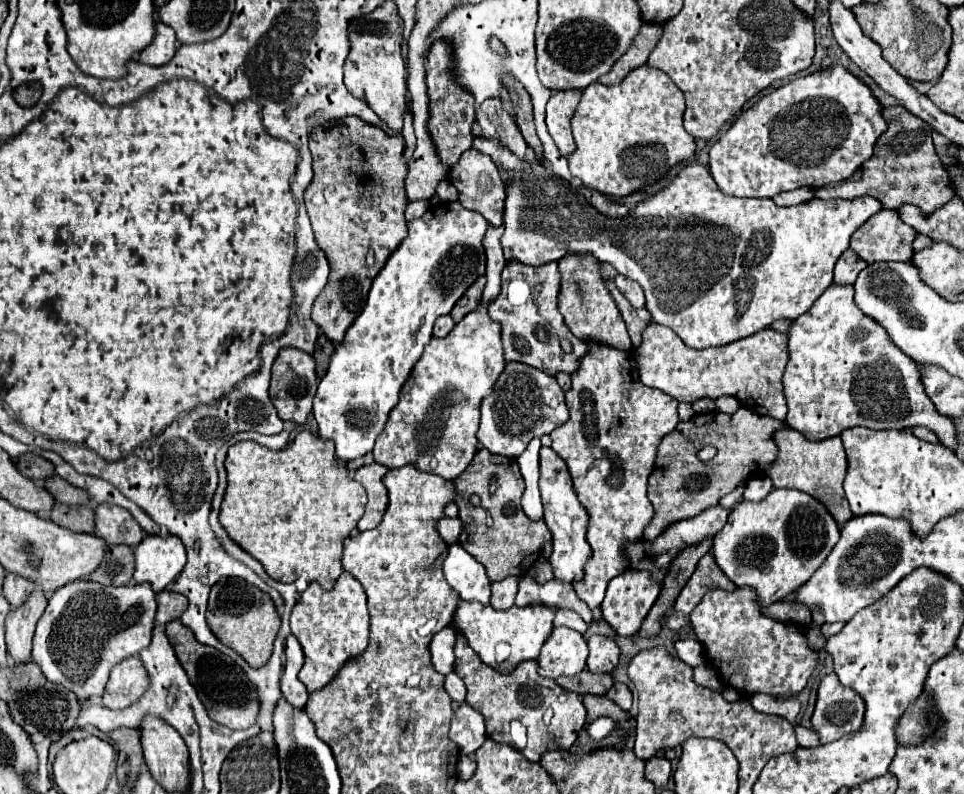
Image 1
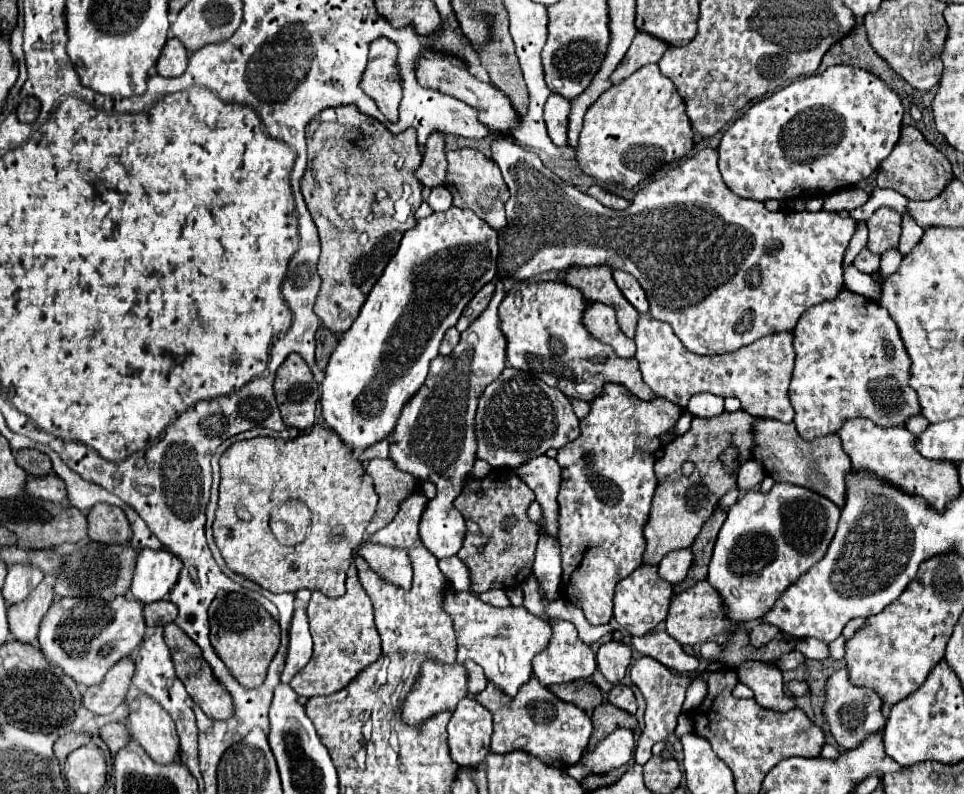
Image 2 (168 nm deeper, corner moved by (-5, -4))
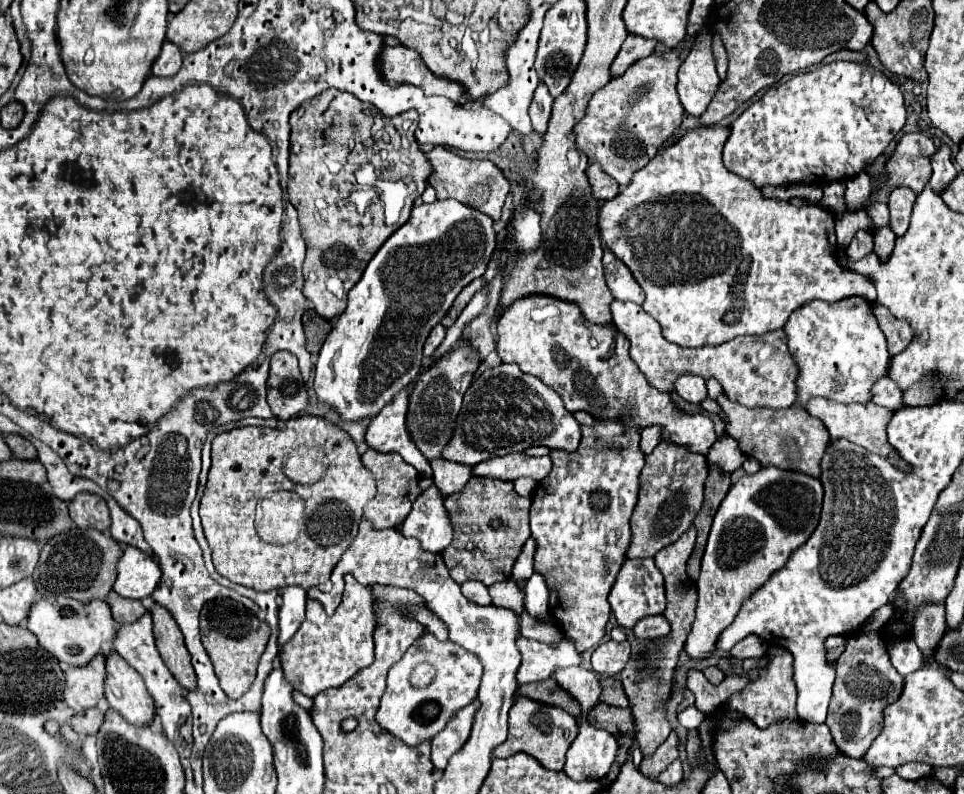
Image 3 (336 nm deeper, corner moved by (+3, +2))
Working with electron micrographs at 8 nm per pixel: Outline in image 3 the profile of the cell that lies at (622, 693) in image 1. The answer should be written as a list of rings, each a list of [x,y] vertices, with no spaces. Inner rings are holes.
[[[601,677],[601,689],[603,689],[599,697],[601,703],[607,703],[613,707],[629,707],[629,701],[617,677]]]

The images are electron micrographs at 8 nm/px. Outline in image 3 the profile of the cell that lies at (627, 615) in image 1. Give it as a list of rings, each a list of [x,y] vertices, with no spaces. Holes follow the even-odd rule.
[[[627,559],[619,571],[619,577],[609,593],[609,603],[613,609],[613,615],[617,623],[623,629],[633,629],[639,619],[645,615],[657,615],[665,611],[665,587],[663,587],[663,575],[655,567],[653,559]]]

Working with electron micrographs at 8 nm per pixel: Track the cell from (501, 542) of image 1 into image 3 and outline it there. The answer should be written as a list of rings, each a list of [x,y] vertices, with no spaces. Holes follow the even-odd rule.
[[[473,477],[457,495],[447,495],[443,505],[455,533],[451,545],[443,551],[443,559],[453,581],[461,585],[475,579],[489,587],[497,581],[509,579],[523,543],[531,537],[527,521],[531,499],[517,495],[511,481]]]

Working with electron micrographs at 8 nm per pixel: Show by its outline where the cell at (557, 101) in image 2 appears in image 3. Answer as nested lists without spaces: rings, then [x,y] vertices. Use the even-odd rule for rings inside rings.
[[[541,81],[539,87],[535,89],[535,95],[533,95],[531,105],[529,105],[531,123],[539,135],[543,135],[547,129],[547,123],[551,117],[551,105],[553,105],[553,99],[547,93],[547,85],[543,85],[543,81]]]

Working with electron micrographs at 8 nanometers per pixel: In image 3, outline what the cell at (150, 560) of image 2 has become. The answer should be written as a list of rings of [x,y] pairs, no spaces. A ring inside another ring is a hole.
[[[127,545],[117,563],[117,581],[113,591],[127,599],[143,599],[155,591],[159,577],[161,569],[155,557]]]

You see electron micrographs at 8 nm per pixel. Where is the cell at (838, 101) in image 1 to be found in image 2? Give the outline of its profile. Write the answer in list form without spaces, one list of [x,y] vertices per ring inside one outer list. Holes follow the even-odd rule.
[[[833,65],[819,75],[793,81],[785,89],[755,103],[721,137],[719,171],[725,185],[743,199],[791,199],[825,197],[831,191],[855,185],[867,179],[891,153],[899,139],[903,105],[897,93],[869,71]]]

